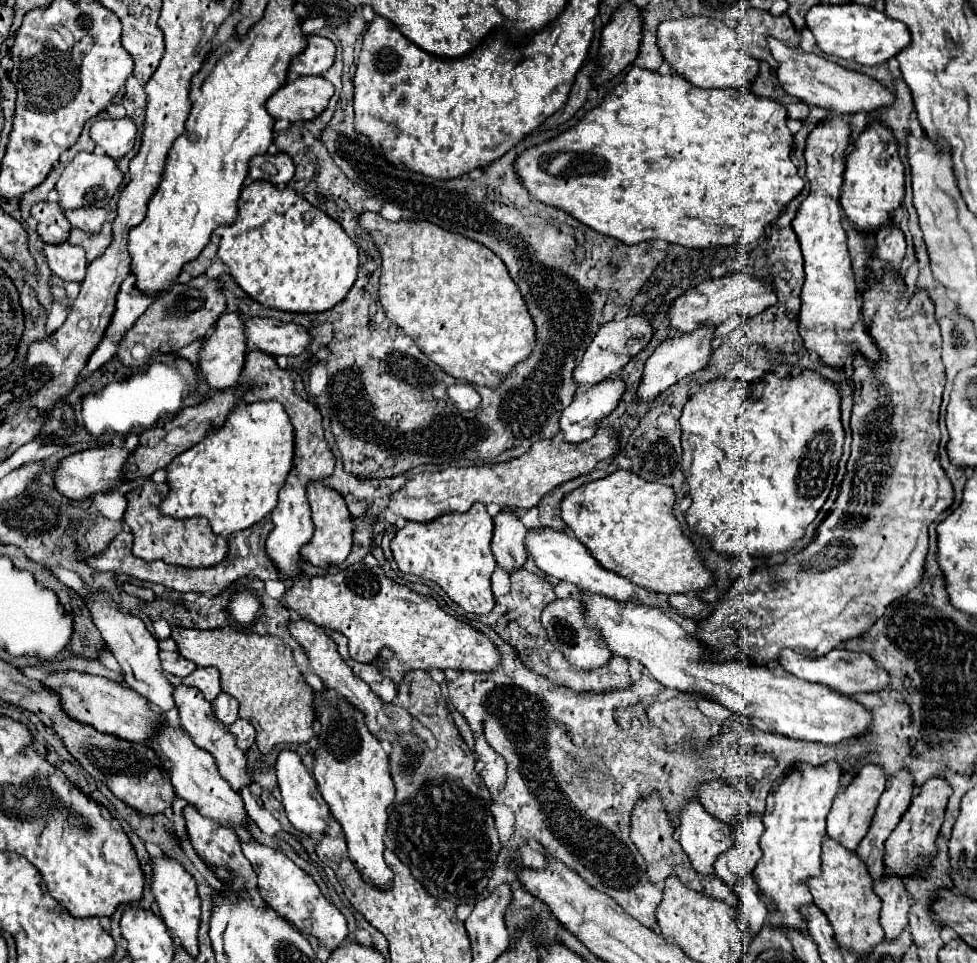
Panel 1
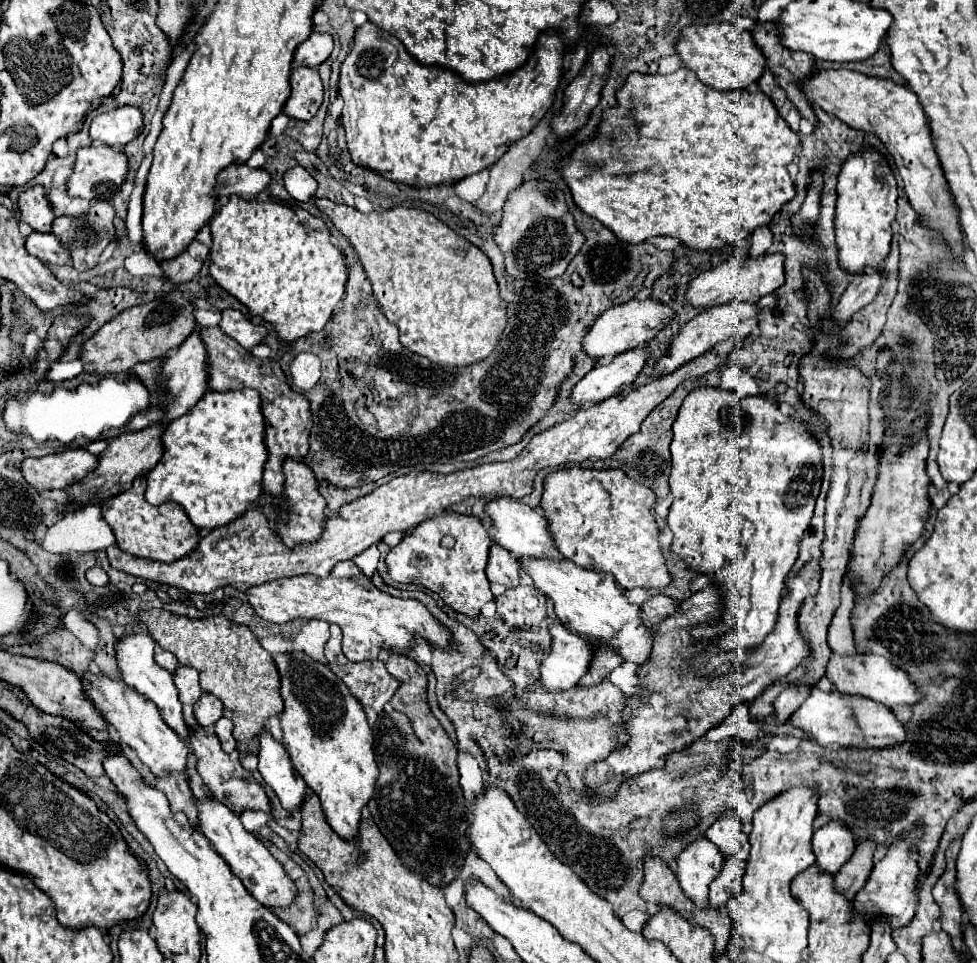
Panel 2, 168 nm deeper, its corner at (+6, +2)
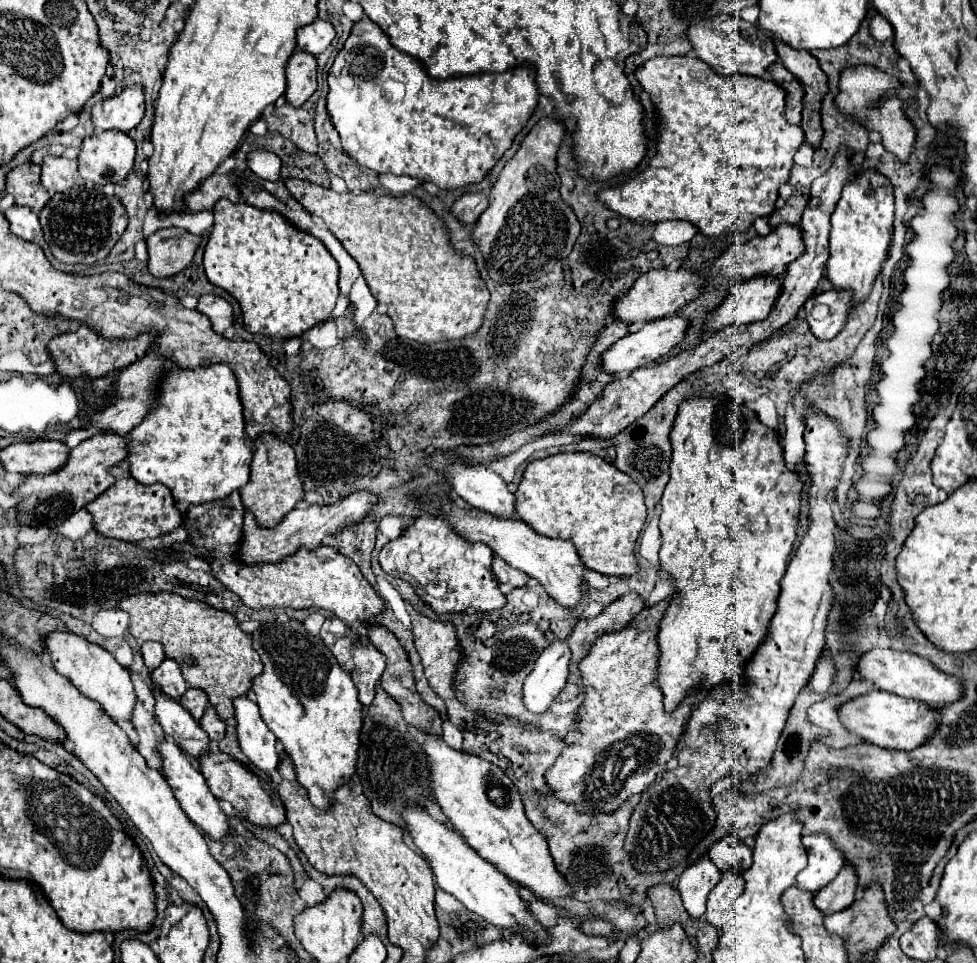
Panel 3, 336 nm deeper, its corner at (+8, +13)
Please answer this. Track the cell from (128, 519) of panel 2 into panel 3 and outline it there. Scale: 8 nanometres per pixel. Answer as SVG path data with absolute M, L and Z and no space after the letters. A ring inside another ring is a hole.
M124 462L112 466L110 474L116 478L116 482L86 506L86 510L92 514L94 530L98 534L106 538L118 538L124 542L142 542L148 538L158 538L182 526L182 516L176 510L174 498L168 492L168 488L164 488L164 484L138 484L126 470Z

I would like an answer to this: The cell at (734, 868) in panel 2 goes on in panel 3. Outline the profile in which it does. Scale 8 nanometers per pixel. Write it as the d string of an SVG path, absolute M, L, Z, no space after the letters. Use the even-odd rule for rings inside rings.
M724 872L722 880L714 886L708 896L708 908L704 920L712 924L718 932L724 930L724 912L732 906L732 902L744 892L744 878L736 872Z

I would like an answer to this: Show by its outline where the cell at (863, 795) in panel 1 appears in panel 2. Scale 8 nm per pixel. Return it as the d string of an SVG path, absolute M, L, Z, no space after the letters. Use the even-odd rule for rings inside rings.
M826 821L812 837L812 849L816 853L816 863L822 871L838 873L838 869L850 859L854 853L854 835L850 835L848 827L842 823Z

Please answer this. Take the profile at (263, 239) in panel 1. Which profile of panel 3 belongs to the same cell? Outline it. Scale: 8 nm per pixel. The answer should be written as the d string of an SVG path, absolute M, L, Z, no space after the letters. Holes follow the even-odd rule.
M222 198L212 212L214 228L204 248L204 272L214 286L224 288L238 300L242 322L248 332L276 338L300 338L306 330L332 318L338 300L338 264L320 240L292 228L276 212L260 210L244 202L232 204Z

